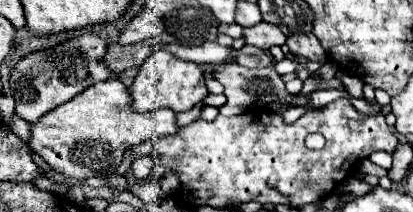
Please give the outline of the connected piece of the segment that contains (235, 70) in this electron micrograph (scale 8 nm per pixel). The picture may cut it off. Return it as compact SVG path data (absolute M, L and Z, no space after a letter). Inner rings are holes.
M226 62L226 64L214 64L212 66L212 76L224 86L224 94L226 94L226 116L238 116L238 114L246 114L250 110L250 104L254 102L266 102L266 104L278 104L278 102L292 102L294 106L306 106L310 96L292 96L284 90L284 82L280 80L278 72L274 70L274 66L270 64L268 68L262 70L250 70L244 68L236 62Z

